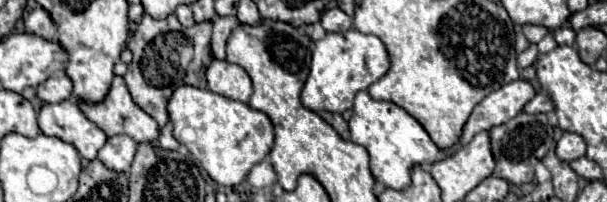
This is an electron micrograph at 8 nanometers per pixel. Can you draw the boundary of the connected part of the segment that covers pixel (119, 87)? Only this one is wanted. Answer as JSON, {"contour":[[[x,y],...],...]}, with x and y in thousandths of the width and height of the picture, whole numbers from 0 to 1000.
{"contour":[[[189,376],[186,426],[183,426],[183,446],[180,446],[180,465],[176,465],[176,485],[173,485],[170,505],[163,505],[163,515],[140,515],[140,505],[133,505],[130,535],[133,535],[133,554],[137,554],[150,604],[157,604],[176,673],[209,663],[209,673],[216,673],[222,703],[245,703],[245,713],[262,723],[273,743],[292,743],[295,728],[295,703],[292,703],[285,673],[283,609],[277,604],[269,634],[264,634],[262,614],[259,614],[245,564],[239,564],[239,554],[216,495],[216,465],[213,465],[213,446],[209,446],[209,426],[206,426],[206,396],[203,396],[199,376]]]}

